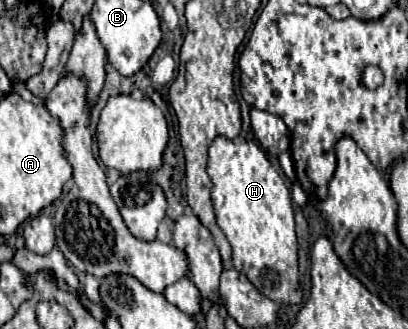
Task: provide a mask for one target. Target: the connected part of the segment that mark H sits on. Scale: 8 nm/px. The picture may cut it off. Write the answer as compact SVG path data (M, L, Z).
M219 136L209 146L207 174L213 180L211 202L217 224L233 248L233 260L225 262L225 266L243 272L273 302L299 304L301 292L291 192L277 168L267 160L263 148L242 136L232 140Z

